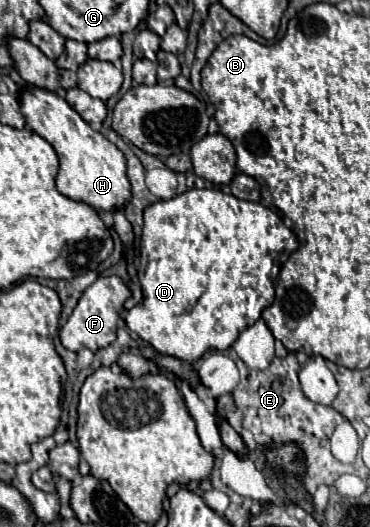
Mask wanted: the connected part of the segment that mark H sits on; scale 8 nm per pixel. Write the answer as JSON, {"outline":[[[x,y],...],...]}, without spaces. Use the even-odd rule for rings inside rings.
{"outline":[[[24,88],[20,94],[20,110],[26,124],[50,142],[58,154],[60,170],[56,176],[56,188],[60,194],[92,206],[98,214],[122,210],[122,206],[130,202],[130,182],[126,176],[124,154],[100,132],[92,130],[62,96],[40,88]]]}

